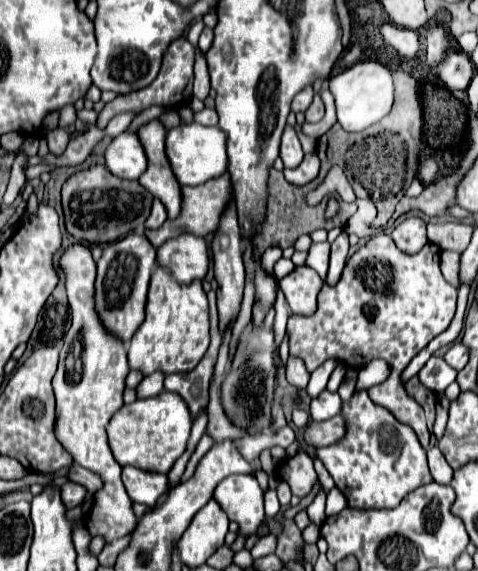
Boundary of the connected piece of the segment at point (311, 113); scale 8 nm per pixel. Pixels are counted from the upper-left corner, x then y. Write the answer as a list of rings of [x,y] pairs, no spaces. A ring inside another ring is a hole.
[[[314,95],[312,105],[306,109],[306,123],[318,123],[324,117],[324,103],[320,95]]]

